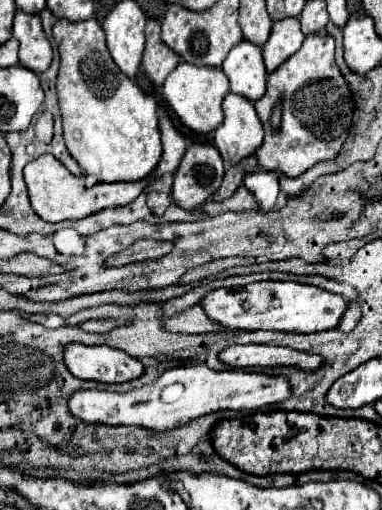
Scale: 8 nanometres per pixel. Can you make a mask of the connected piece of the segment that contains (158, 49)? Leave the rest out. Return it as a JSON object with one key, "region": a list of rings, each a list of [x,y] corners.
{"region":[[[148,20],[146,24],[146,48],[144,48],[144,60],[142,68],[148,74],[148,78],[162,86],[166,76],[180,64],[180,56],[176,56],[172,50],[166,48],[166,44],[160,40],[160,22]]]}

